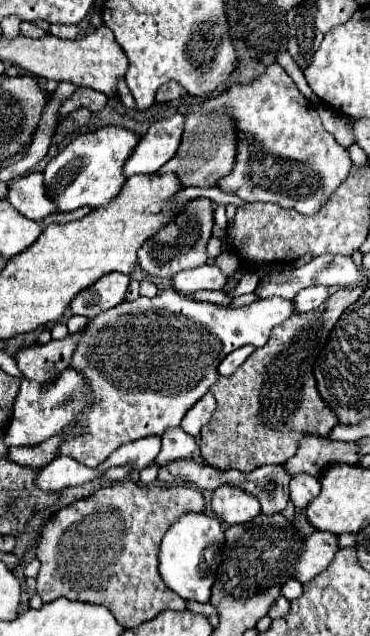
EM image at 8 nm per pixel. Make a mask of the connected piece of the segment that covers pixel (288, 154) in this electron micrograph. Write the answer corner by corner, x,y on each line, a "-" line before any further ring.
271,64
249,84
229,84
219,96
189,106
185,114
219,110
233,116
237,126
235,166
217,182
219,190
231,192
245,202
271,202
311,216
347,178
351,168
347,150
323,128
309,100
279,64

